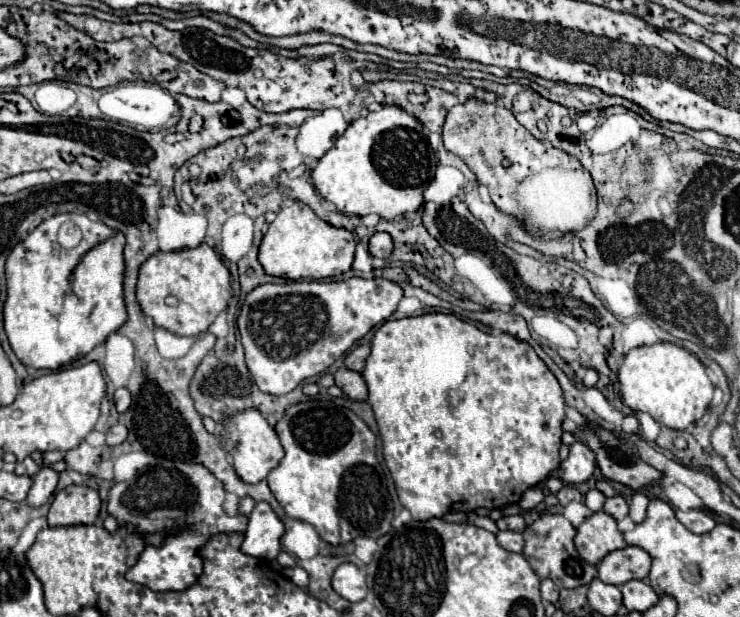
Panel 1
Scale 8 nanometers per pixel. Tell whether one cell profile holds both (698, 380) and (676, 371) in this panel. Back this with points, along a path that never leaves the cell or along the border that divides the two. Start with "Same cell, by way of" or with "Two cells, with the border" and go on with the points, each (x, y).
Same cell, by way of (688, 375)

